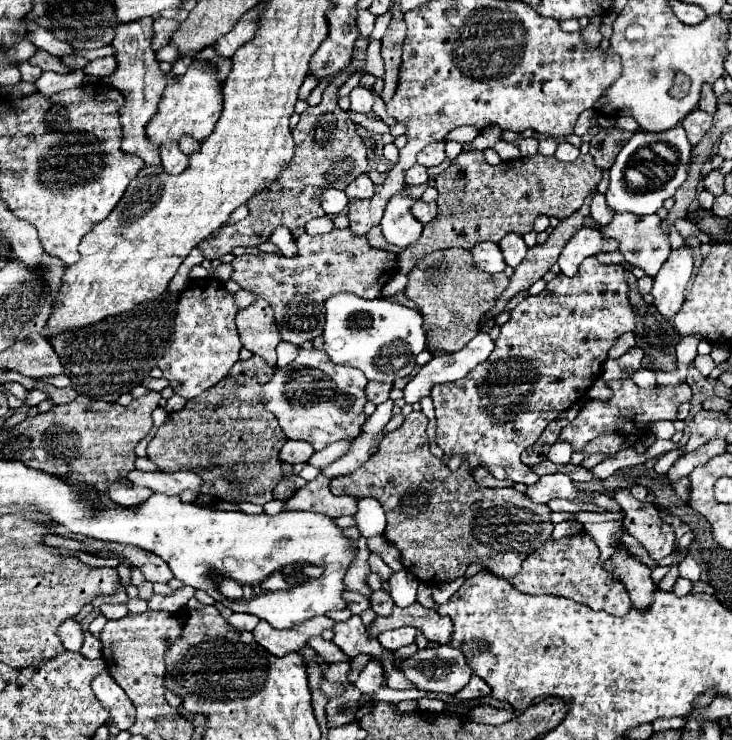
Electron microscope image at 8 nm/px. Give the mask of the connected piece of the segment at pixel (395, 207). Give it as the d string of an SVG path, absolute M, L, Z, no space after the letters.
M404 190L396 192L384 210L380 228L384 238L390 244L396 244L400 248L408 248L414 240L420 238L422 234L422 224L412 216L410 208L412 208L414 200L410 196L406 196Z

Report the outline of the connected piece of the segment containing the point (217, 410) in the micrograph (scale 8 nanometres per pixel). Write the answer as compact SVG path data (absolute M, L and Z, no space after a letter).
M258 356L240 360L218 386L188 400L180 412L168 414L166 422L158 428L148 444L148 458L158 470L196 470L204 482L198 494L182 492L180 498L184 502L214 496L226 502L266 504L274 498L274 488L284 478L278 454L288 440L274 414L262 406L262 384L274 376L274 370Z

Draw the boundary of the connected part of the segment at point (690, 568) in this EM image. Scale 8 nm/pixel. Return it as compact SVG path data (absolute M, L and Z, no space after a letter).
M686 556L686 558L680 562L680 576L682 576L682 578L688 578L688 580L696 582L696 580L700 578L700 572L702 572L702 568L700 568L700 564L698 564L692 556Z

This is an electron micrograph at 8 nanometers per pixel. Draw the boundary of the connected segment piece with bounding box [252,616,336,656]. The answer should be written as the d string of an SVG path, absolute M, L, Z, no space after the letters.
M316 616L306 620L304 624L298 624L294 628L286 628L286 630L276 630L272 628L268 622L260 620L258 626L252 630L254 640L266 648L270 654L274 656L286 656L290 652L300 650L302 646L306 646L306 642L312 636L322 634L324 628L332 628L336 622L326 618L326 616Z

